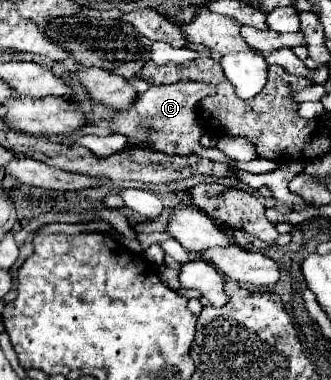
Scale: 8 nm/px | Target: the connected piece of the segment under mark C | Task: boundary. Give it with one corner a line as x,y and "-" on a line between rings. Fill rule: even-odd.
175,82
175,84
169,84
169,86
153,86
145,94
139,96
139,100
133,104
133,108
129,112
117,112
115,118
111,120
111,126
113,126
115,134
135,138
139,144
151,144
159,152
179,154
179,156
197,154
201,158
211,158
211,160
217,160
217,162
223,160
223,162
229,162
238,169
254,174
263,174
277,169
278,163
272,160
256,158
258,160
243,163
235,162
235,160
223,156
223,152
219,152
217,148
203,148
199,144
199,138
203,136
203,128
193,126
193,106
199,100
203,100
205,96
213,96
213,92
217,92
217,90
209,84
205,84
205,82
-
147,120
155,124
153,132
147,132
145,128
141,128
141,122
147,122

